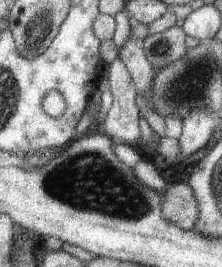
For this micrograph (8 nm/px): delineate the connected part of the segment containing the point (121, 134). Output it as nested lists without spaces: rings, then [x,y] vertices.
[[[117,57],[107,64],[106,78],[114,102],[100,128],[115,143],[125,142],[140,145],[139,117],[141,117],[141,112],[138,107],[139,103],[137,103],[137,97],[140,96],[133,78],[121,58]]]

